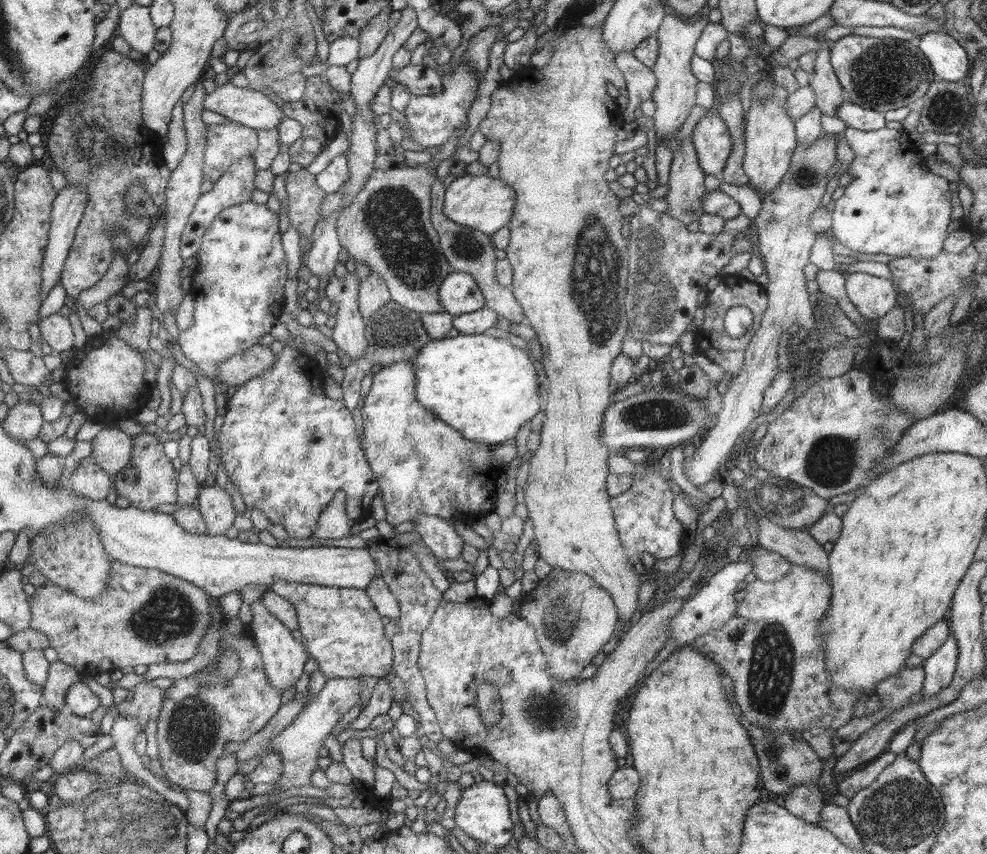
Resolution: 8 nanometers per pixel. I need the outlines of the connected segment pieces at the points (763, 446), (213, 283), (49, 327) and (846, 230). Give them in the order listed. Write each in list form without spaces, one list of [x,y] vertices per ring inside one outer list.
[[[854,367],[849,372],[846,372],[843,376],[838,376],[837,378],[822,378],[819,382],[816,382],[813,386],[810,386],[803,395],[795,398],[788,409],[779,415],[774,421],[771,421],[767,424],[768,432],[762,438],[760,444],[754,448],[756,454],[754,458],[759,467],[762,467],[766,472],[770,474],[771,478],[781,478],[786,479],[800,486],[810,488],[814,494],[817,494],[820,498],[831,499],[833,496],[838,496],[838,494],[846,494],[848,492],[856,492],[860,488],[864,488],[867,484],[870,484],[878,475],[885,473],[888,469],[885,468],[883,472],[875,474],[873,470],[875,466],[883,461],[884,457],[887,457],[888,453],[892,453],[892,450],[896,450],[896,446],[900,444],[900,441],[903,440],[904,434],[908,434],[911,430],[911,426],[918,421],[918,418],[913,418],[911,414],[905,414],[902,410],[897,410],[895,408],[894,399],[890,397],[890,394],[887,398],[880,398],[876,395],[876,391],[872,389],[874,386],[873,378],[868,375],[868,372],[860,370],[859,367]]]
[[[243,202],[222,210],[206,229],[200,248],[198,264],[191,281],[190,294],[195,296],[195,322],[177,338],[182,354],[202,371],[208,379],[215,380],[219,366],[234,354],[252,349],[258,340],[272,331],[278,316],[286,306],[286,278],[288,264],[280,240],[280,220],[265,204]]]
[[[56,313],[42,318],[37,325],[40,327],[43,342],[46,342],[53,351],[59,353],[73,348],[75,337],[69,318]]]
[[[846,127],[843,132],[856,158],[847,171],[852,176],[852,182],[846,187],[844,194],[831,203],[833,225],[830,232],[844,246],[862,254],[934,258],[942,252],[942,244],[946,238],[946,230],[950,226],[950,212],[952,212],[952,202],[950,202],[952,194],[948,180],[932,174],[924,166],[924,160],[920,160],[916,154],[916,146],[902,130],[884,127],[866,132]]]

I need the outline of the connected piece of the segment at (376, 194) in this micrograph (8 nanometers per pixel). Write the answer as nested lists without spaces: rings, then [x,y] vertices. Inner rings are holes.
[[[467,124],[440,146],[441,151],[433,155],[435,157],[433,161],[418,167],[400,166],[388,170],[374,169],[370,178],[364,183],[362,190],[356,193],[347,207],[341,208],[341,204],[343,204],[341,194],[330,193],[327,194],[326,200],[319,210],[319,220],[337,212],[337,233],[348,256],[354,258],[356,263],[362,262],[362,264],[368,265],[371,272],[377,272],[387,282],[391,300],[402,305],[404,309],[421,315],[446,312],[441,304],[439,290],[443,280],[454,271],[454,267],[443,254],[443,249],[439,243],[439,233],[431,222],[431,195],[437,166],[454,152],[456,142],[466,127]]]

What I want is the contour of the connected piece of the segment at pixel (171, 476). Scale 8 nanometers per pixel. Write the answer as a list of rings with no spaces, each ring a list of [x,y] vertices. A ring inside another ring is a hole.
[[[154,435],[134,436],[134,448],[129,463],[114,475],[114,488],[117,496],[130,500],[130,506],[140,510],[158,509],[160,504],[177,504],[176,482],[178,472],[174,470],[170,458],[164,454],[164,446]]]

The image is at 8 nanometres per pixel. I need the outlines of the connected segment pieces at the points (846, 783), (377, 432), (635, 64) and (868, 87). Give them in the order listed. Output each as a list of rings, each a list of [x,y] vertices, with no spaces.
[[[890,750],[884,751],[878,758],[863,768],[850,771],[850,774],[844,780],[839,781],[837,792],[852,799],[860,790],[870,786],[882,774],[882,770],[894,762],[896,757],[897,754]]]
[[[414,356],[410,361],[386,366],[378,374],[374,374],[372,388],[365,396],[361,409],[364,430],[359,440],[379,481],[379,492],[385,502],[385,521],[395,527],[426,513],[456,524],[458,520],[474,520],[480,510],[486,510],[487,514],[490,514],[494,512],[496,480],[502,470],[492,466],[488,445],[471,442],[455,427],[432,414],[432,411],[419,402],[414,364],[416,358],[418,356]]]
[[[619,52],[615,55],[615,63],[626,75],[628,99],[638,105],[651,100],[657,83],[653,70],[642,64],[632,52]]]
[[[844,35],[840,40],[835,40],[830,43],[831,53],[830,60],[832,66],[834,68],[834,72],[836,76],[839,78],[841,85],[843,86],[843,90],[846,92],[846,96],[849,102],[852,104],[856,104],[865,110],[874,110],[875,112],[885,114],[887,111],[896,110],[902,107],[908,107],[910,104],[915,103],[917,100],[922,99],[926,95],[924,92],[928,90],[934,82],[934,74],[932,74],[932,69],[930,68],[930,63],[926,60],[926,55],[919,49],[919,47],[912,45],[909,41],[900,40],[896,38],[874,38],[871,36],[858,36],[858,35]]]

